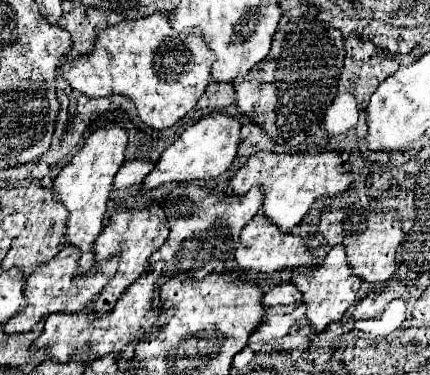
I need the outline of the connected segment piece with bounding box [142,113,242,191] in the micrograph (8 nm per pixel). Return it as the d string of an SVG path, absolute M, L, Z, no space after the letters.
M210 113L204 115L198 123L194 123L192 127L188 127L158 159L158 163L154 165L154 169L146 175L144 183L142 183L142 191L150 191L158 185L164 183L184 183L184 181L208 181L208 179L216 179L218 175L222 175L234 161L236 157L236 149L238 149L238 137L240 137L240 121L230 117L230 115L222 115L222 113Z

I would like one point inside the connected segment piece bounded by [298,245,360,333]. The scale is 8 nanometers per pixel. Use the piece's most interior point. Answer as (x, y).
(332, 289)

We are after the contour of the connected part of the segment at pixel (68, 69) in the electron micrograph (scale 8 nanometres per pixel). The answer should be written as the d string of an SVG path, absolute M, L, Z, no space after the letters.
M154 13L144 19L122 21L114 27L106 27L98 35L98 43L94 45L94 51L88 57L80 57L74 63L66 63L62 65L60 71L62 71L62 77L72 85L72 89L80 91L82 95L88 95L90 99L100 99L110 95L128 97L136 105L144 125L152 129L168 129L176 121L180 121L188 111L194 109L206 85L212 81L210 77L212 63L214 63L214 53L200 39L200 35L194 35L194 31L190 35L178 33L172 29L166 15Z

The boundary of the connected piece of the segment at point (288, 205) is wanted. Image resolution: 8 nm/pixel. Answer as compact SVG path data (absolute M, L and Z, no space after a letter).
M308 149L304 155L300 153L272 153L272 151L260 151L248 159L246 165L242 165L236 175L228 181L228 187L224 189L224 195L244 195L252 185L260 185L264 191L264 217L270 219L278 229L292 233L292 229L302 221L302 217L308 213L310 205L316 199L322 197L334 197L348 189L352 183L352 177L342 171L342 157L340 153L324 153L320 149Z

